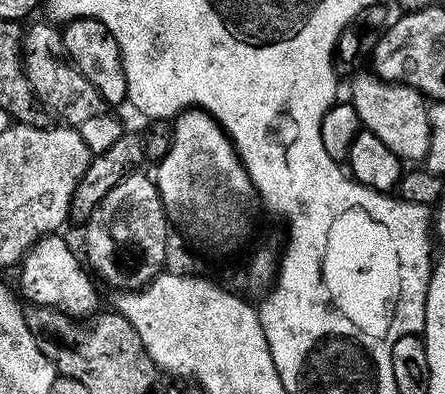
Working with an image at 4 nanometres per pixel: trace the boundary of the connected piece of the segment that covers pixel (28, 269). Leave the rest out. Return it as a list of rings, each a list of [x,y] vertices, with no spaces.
[[[61,234],[41,237],[21,261],[19,271],[21,271],[22,292],[20,295],[26,301],[29,299],[30,305],[42,304],[48,308],[58,308],[63,314],[74,318],[85,318],[81,316],[89,315],[92,317],[98,311],[97,288],[93,285],[94,277],[83,263],[82,257],[77,257],[69,249],[68,242],[61,237]]]

